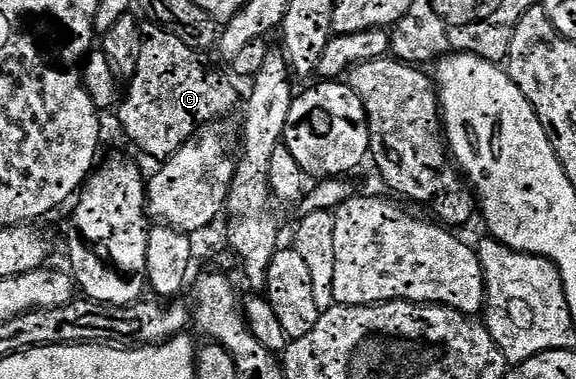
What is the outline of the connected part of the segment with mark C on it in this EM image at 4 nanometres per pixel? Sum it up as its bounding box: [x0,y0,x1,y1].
[118,25,241,161]

